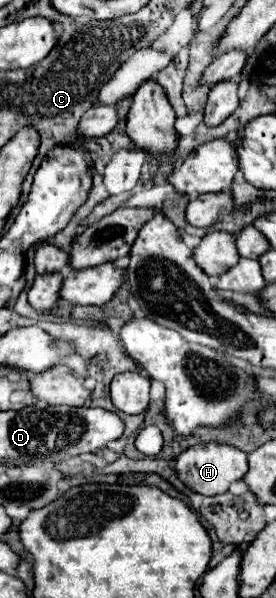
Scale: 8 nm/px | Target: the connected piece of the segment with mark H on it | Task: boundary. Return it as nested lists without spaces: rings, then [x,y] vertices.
[[[216,441],[200,443],[178,455],[176,473],[196,493],[220,495],[220,493],[226,493],[234,481],[240,481],[244,473],[248,473],[248,455],[228,443],[216,443]]]

